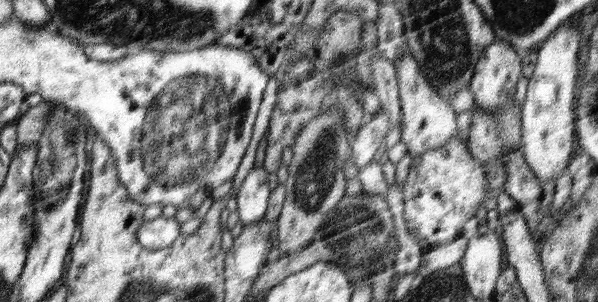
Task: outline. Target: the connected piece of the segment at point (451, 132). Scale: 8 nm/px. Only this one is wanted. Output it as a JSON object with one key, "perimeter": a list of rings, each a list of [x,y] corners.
{"perimeter":[[[408,50],[402,51],[393,59],[398,75],[398,91],[402,112],[402,135],[400,141],[405,143],[407,152],[412,156],[421,155],[430,149],[445,147],[450,139],[466,141],[467,133],[461,132],[457,125],[457,113],[450,103],[437,94],[421,73],[420,65]]]}

